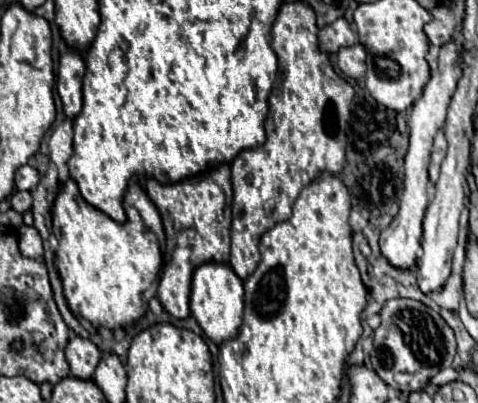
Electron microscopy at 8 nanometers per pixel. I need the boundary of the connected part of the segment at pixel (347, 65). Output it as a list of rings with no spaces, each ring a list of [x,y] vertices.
[[[359,43],[351,47],[343,47],[337,53],[337,65],[347,77],[361,79],[365,75],[365,47]]]

